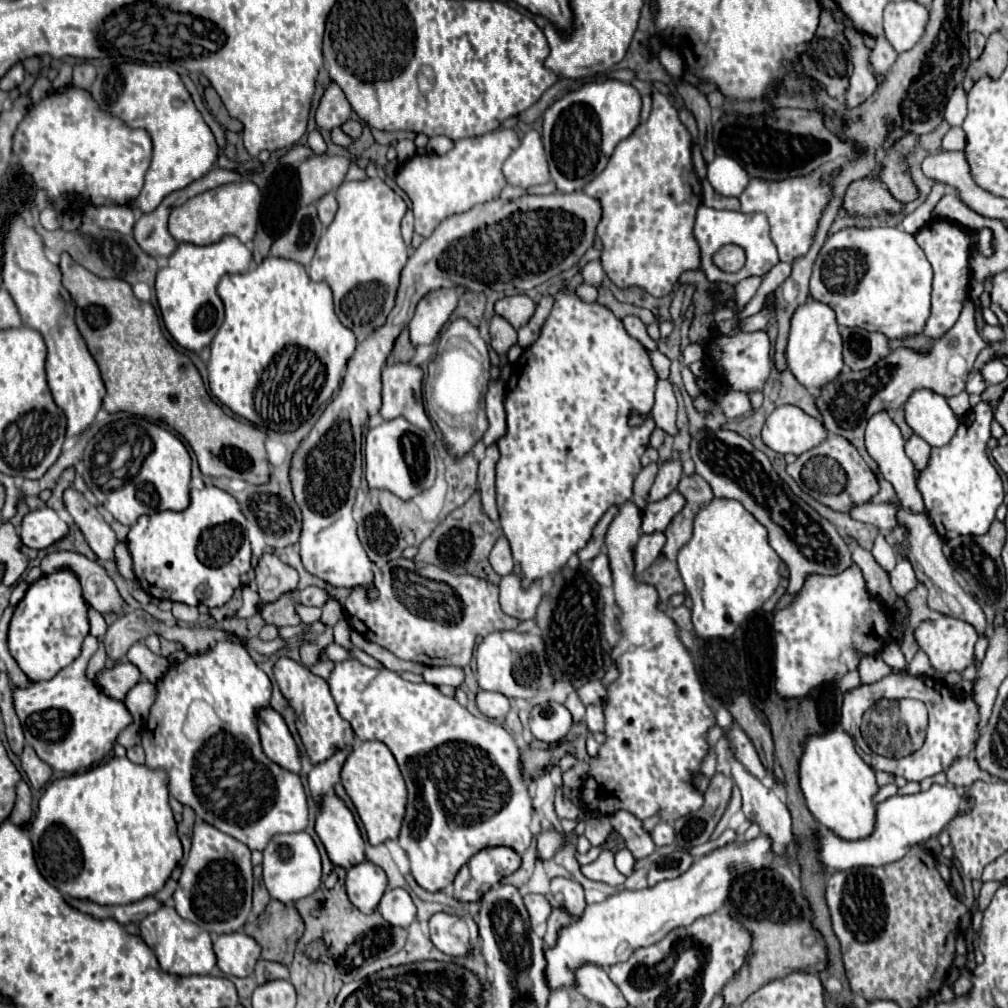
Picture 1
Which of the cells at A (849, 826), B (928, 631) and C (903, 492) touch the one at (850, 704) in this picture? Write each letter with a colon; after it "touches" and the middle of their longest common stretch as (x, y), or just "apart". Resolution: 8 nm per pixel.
A: touches (855, 748)
B: touches (938, 678)
C: apart

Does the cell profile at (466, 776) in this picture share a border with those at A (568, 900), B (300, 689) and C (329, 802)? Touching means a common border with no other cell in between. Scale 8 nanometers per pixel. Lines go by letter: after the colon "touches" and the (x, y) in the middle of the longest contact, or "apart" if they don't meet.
A: apart
B: touches (339, 712)
C: apart

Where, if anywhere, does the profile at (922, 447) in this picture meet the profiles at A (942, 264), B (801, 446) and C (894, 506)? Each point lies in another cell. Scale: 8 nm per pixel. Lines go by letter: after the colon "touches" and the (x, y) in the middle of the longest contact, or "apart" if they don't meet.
A: apart
B: apart
C: apart

